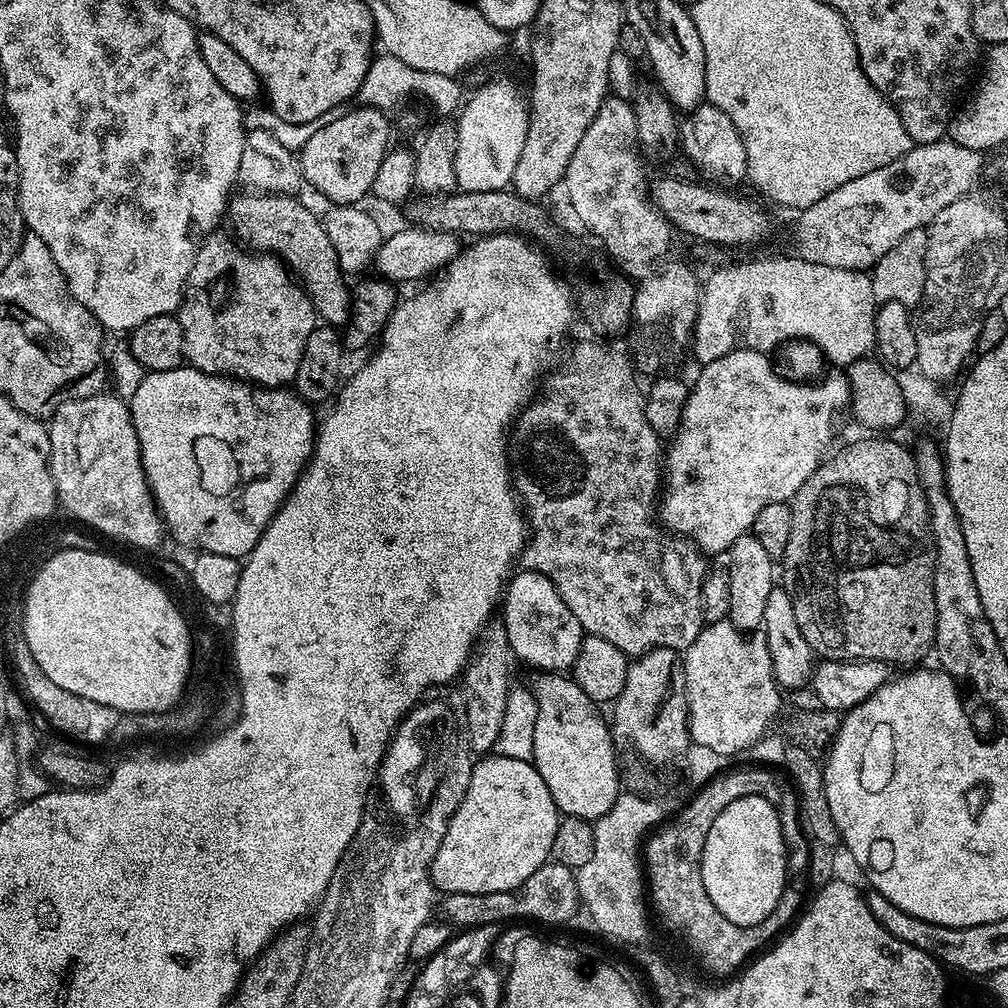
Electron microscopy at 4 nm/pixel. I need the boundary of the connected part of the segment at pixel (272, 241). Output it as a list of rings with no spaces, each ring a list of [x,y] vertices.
[[[267,194],[233,195],[226,205],[226,220],[232,223],[236,231],[235,239],[245,249],[255,250],[260,254],[275,254],[284,261],[285,265],[298,277],[299,283],[307,292],[316,308],[317,317],[332,326],[347,325],[353,311],[353,293],[346,281],[346,273],[340,268],[338,254],[334,254],[334,246],[324,229],[324,221],[319,215],[315,216],[306,205],[296,196],[269,196]]]

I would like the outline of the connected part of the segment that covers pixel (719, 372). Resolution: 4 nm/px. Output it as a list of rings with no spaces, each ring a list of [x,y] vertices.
[[[737,346],[703,365],[696,385],[691,385],[680,428],[671,437],[669,444],[672,445],[669,448],[667,445],[662,460],[659,523],[677,537],[691,540],[705,554],[727,553],[730,545],[751,529],[762,506],[791,501],[802,482],[825,463],[836,432],[836,415],[849,407],[852,398],[843,371],[828,372],[823,377],[824,384],[797,382],[779,371],[776,373],[768,359],[755,348]]]

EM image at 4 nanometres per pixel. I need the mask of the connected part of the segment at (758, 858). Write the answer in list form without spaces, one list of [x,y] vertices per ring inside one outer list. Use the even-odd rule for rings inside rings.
[[[743,796],[722,814],[714,818],[714,826],[710,826],[710,834],[706,834],[706,842],[700,859],[702,886],[706,886],[706,894],[710,894],[711,902],[718,906],[718,914],[738,926],[754,926],[762,922],[778,906],[778,898],[782,898],[789,883],[788,853],[784,847],[784,835],[780,825],[780,813],[777,805],[761,796]]]

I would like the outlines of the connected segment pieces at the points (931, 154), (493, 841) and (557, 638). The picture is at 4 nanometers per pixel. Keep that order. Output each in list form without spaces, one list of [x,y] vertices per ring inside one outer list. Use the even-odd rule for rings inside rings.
[[[949,138],[935,140],[932,144],[913,146],[902,158],[890,162],[886,166],[878,166],[878,170],[870,170],[870,174],[862,174],[858,178],[850,178],[838,190],[830,190],[826,198],[818,198],[818,202],[803,209],[792,228],[792,252],[797,260],[805,260],[808,264],[830,266],[838,270],[851,272],[868,272],[876,267],[876,263],[890,254],[898,245],[903,244],[913,234],[927,229],[941,210],[946,210],[950,202],[958,202],[969,195],[984,168],[985,157],[974,150],[956,145]]]
[[[488,754],[477,760],[480,761],[474,766],[471,765],[470,768],[472,774],[470,786],[466,790],[458,810],[450,818],[448,829],[438,846],[438,854],[434,854],[434,862],[430,869],[433,885],[439,891],[441,888],[441,893],[444,894],[450,892],[457,892],[458,894],[494,894],[495,892],[505,892],[506,890],[514,890],[518,886],[522,886],[522,882],[526,882],[526,878],[530,878],[530,874],[534,874],[534,870],[538,870],[538,866],[545,864],[549,857],[551,857],[552,847],[554,846],[554,834],[558,830],[562,819],[562,813],[556,807],[550,790],[546,790],[546,782],[542,782],[542,774],[538,774],[538,770],[532,763],[526,760],[519,760],[518,758],[506,758],[499,754]]]
[[[520,570],[507,581],[502,592],[502,621],[509,640],[511,655],[537,668],[537,673],[567,673],[576,663],[580,647],[585,638],[585,631],[578,618],[570,614],[570,606],[562,602],[562,594],[541,572]]]

